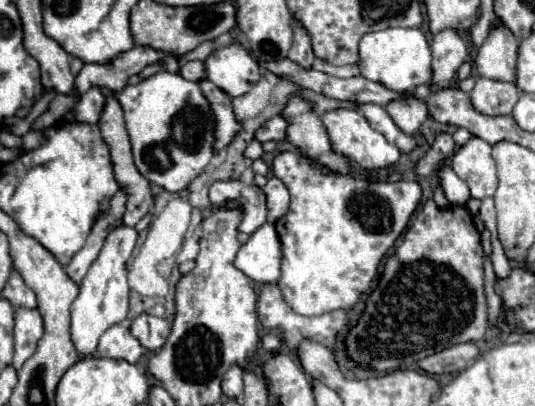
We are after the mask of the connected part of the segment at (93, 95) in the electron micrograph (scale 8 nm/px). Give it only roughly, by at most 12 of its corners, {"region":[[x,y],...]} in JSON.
{"region":[[92,86],[76,104],[78,122],[96,124],[106,98]]}

